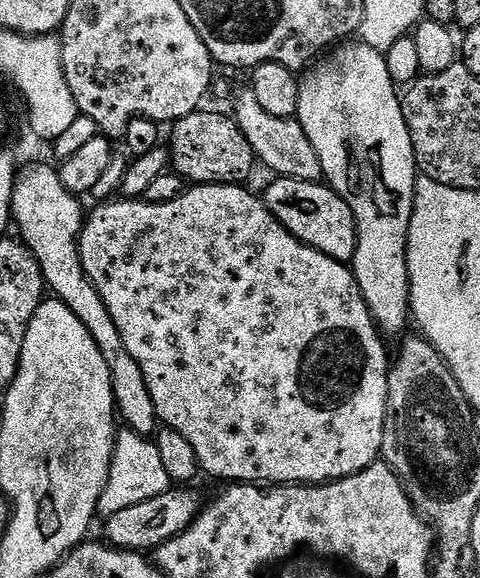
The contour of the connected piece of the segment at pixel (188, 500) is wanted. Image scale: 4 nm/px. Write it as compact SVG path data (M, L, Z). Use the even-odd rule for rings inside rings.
M172 487L164 491L164 495L156 495L156 499L144 499L144 503L136 503L124 511L116 511L116 515L105 518L105 540L116 549L153 551L168 539L180 535L204 508L201 495L190 488L194 487Z

